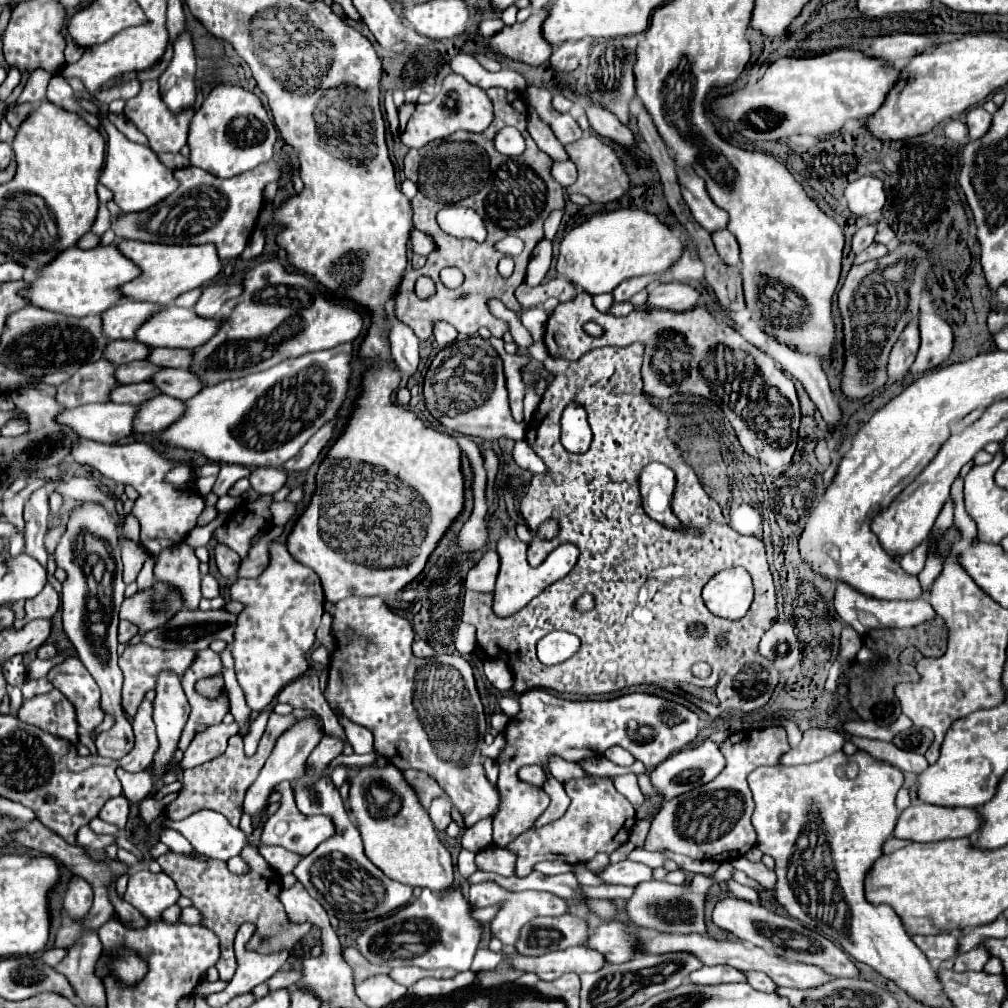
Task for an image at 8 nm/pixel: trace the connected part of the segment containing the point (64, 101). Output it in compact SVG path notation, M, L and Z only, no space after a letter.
M56 75L50 79L46 97L51 103L79 114L92 127L99 126L98 118L84 111L75 101L73 89L62 76Z

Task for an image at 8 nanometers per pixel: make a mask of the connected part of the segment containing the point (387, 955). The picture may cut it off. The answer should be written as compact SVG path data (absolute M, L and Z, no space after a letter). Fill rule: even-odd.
M450 887L446 893L422 889L422 895L414 903L366 927L358 937L358 949L374 965L416 965L422 969L452 967L456 971L468 971L482 935L484 925L472 917L472 905L462 895L460 887Z

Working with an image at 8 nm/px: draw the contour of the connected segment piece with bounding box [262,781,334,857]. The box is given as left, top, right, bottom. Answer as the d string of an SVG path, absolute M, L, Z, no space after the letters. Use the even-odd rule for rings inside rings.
M282 781L282 785L278 785L278 789L274 789L274 791L280 793L280 809L264 825L264 831L262 831L264 845L280 845L280 847L304 857L304 855L312 853L322 841L326 841L334 833L334 823L330 821L330 817L326 817L326 815L308 817L298 811L298 807L294 805L292 787L288 781Z

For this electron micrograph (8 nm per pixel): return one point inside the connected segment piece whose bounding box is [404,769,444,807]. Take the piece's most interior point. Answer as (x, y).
(426, 787)

